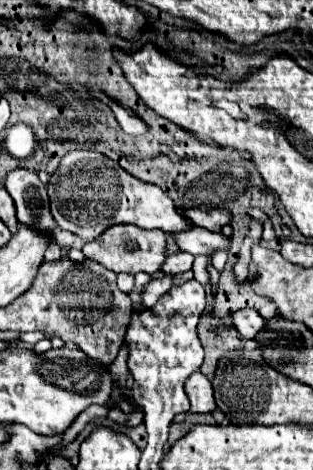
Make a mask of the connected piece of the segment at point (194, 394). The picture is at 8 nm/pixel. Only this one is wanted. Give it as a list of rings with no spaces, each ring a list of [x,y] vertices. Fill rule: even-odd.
[[[200,371],[190,375],[190,379],[186,381],[186,395],[190,399],[192,413],[214,411],[214,407],[216,407],[214,395],[212,395],[212,383]]]

